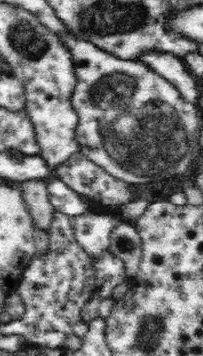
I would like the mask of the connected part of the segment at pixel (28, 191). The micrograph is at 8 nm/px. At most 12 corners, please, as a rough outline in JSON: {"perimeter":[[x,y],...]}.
{"perimeter":[[43,179],[23,183],[34,225],[49,230],[54,207]]}

